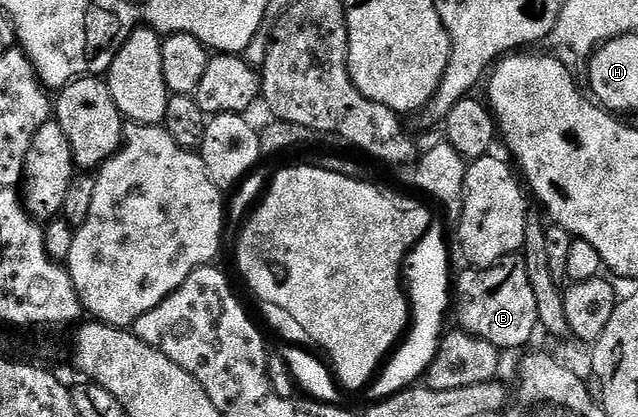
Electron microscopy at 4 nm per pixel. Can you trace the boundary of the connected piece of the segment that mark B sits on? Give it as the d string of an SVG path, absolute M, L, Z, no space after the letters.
M520 253L512 254L511 257L503 259L501 262L496 262L493 266L486 266L484 268L465 268L461 275L456 275L455 278L455 306L457 302L457 318L460 329L465 330L469 334L474 334L477 338L487 340L498 350L508 352L508 350L517 350L520 346L525 346L533 338L533 333L538 333L539 323L537 321L537 309L535 308L535 292L531 288L531 279L527 277L527 264L524 257Z

